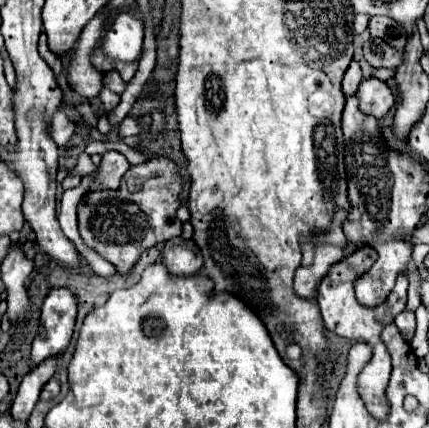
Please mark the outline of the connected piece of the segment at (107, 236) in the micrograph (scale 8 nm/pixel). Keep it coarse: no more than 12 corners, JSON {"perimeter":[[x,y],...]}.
{"perimeter":[[155,157],[83,195],[81,239],[119,275],[181,235],[183,177]]}

